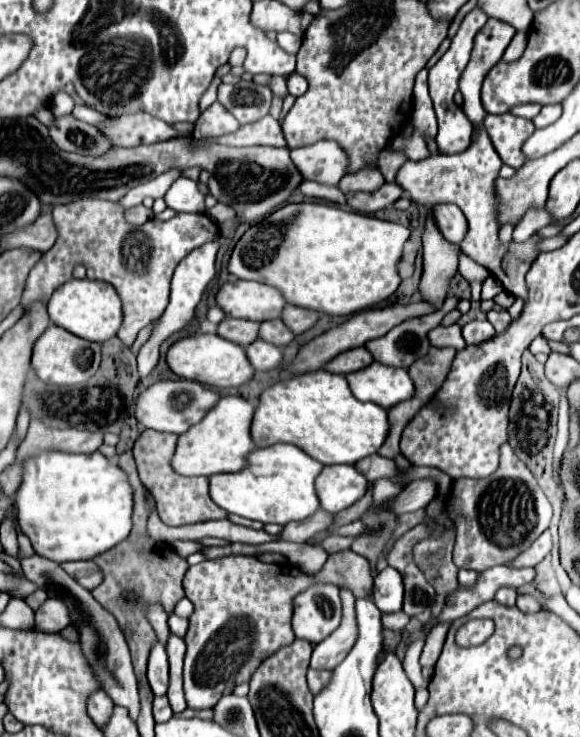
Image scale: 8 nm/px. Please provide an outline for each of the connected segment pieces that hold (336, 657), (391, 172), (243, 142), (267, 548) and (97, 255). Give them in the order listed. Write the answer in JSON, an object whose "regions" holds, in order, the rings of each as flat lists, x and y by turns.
{"regions":[[[341,590,341,602,343,602,343,620,341,626,329,634,323,642,319,642,313,648,311,656,311,668,335,668,343,656,353,648,355,644,355,596,351,590]],[[383,150,379,154,379,158,377,158,377,168,381,170,381,174,385,176,387,182,393,182,395,180,395,172,399,170,399,164,403,164,403,160,407,160,403,154]],[[265,116,259,122,241,126,237,132,221,136,221,138,199,140,199,144,203,144,203,142,221,142,221,144,229,144,229,146,255,146,255,144,281,146,281,148,287,146,281,124,273,116]],[[269,542,259,546,249,544,229,544,229,546,204,547,202,553,207,559,221,558,227,554,265,554,265,552,279,552,289,563,301,568,303,572,317,572,326,562,328,554,319,546,295,544,295,542]],[[77,198,69,204,53,206,53,214,55,224,59,224,59,240,29,272,21,306,29,308,35,302,47,304,51,294,71,280,73,266,85,264,89,280,105,280,115,286,123,302,123,324,117,336,127,346,135,342,143,326,165,312,175,266,205,242,219,240,219,226,209,216,193,212,179,212,167,222,151,218,143,226,131,226,125,222,123,208,117,202]]]}

